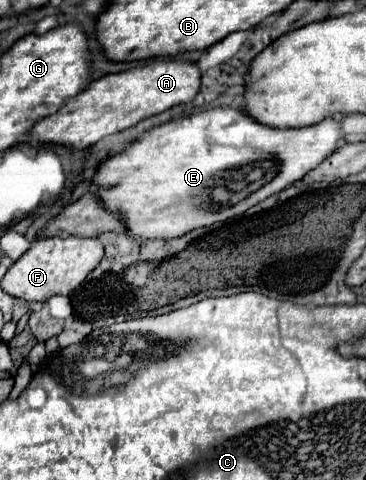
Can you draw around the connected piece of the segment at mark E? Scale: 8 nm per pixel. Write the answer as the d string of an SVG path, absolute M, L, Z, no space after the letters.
M216 107L144 131L124 151L102 161L92 183L98 187L96 195L100 195L100 203L108 211L124 215L130 239L176 239L188 231L238 217L266 197L300 181L338 149L342 135L336 119L324 119L318 125L302 129L272 129L256 123L240 109Z

